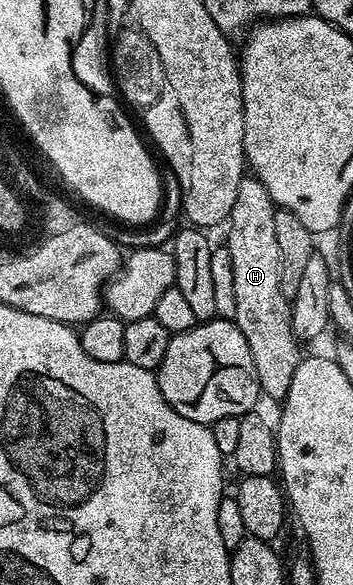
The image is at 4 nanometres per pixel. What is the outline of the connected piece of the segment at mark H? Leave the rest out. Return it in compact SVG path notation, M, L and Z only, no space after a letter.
M245 176L241 184L237 184L237 200L233 200L231 216L227 222L225 245L229 248L229 256L233 256L233 293L237 300L237 312L234 324L241 328L241 336L245 336L245 344L249 344L249 352L253 352L253 368L257 368L259 389L276 400L287 397L289 384L293 384L293 372L297 372L301 361L301 343L293 332L291 323L291 303L281 292L281 248L277 248L277 235L273 228L276 205L269 192L265 192L265 184L254 176Z

